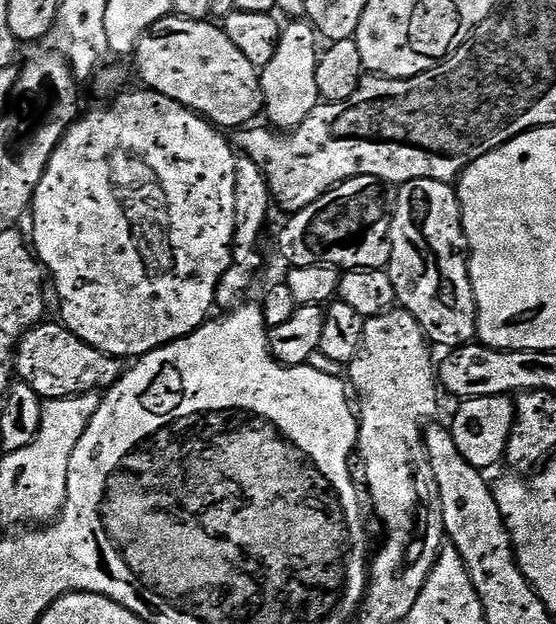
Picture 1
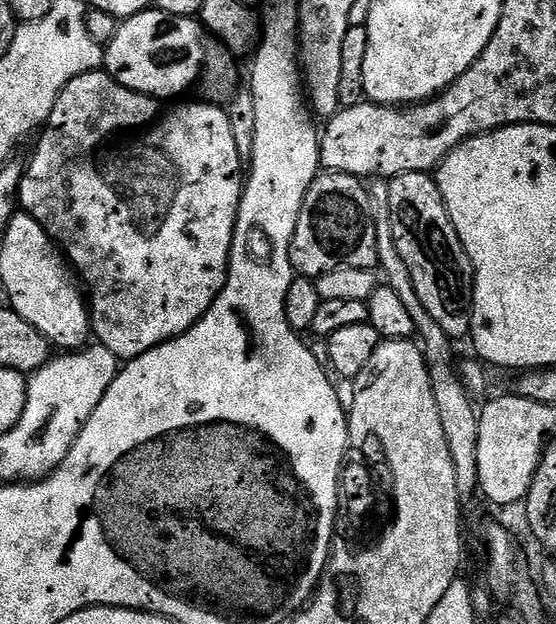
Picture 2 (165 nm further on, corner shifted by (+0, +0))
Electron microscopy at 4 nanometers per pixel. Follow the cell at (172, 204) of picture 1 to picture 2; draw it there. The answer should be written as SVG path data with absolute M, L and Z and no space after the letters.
M104 70L82 74L62 90L48 123L39 133L40 141L32 152L32 161L27 161L24 177L20 179L19 207L40 223L42 230L46 230L46 234L64 253L69 265L78 273L86 289L86 303L92 317L91 335L120 362L137 360L150 349L189 332L204 317L206 310L210 310L216 296L224 289L228 277L232 235L236 216L240 213L240 194L245 182L242 161L238 146L234 146L234 134L230 130L227 111L212 102L184 103L188 102L176 102L169 106L154 96L138 94L122 86Z

